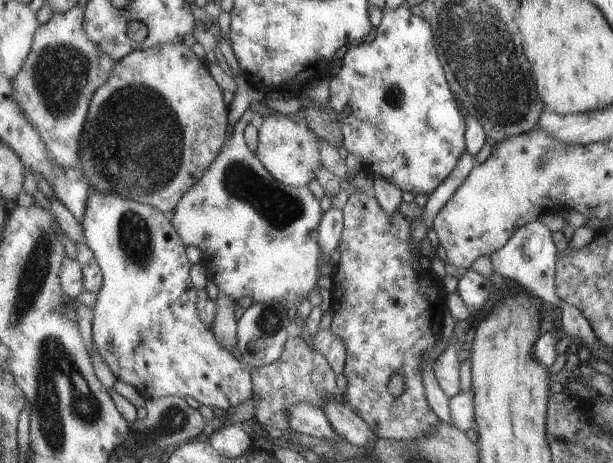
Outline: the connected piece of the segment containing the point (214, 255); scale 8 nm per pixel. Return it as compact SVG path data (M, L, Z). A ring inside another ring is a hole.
M249 108L245 110L241 118L234 124L232 128L232 134L228 136L228 144L224 144L222 152L219 152L219 155L216 157L216 160L212 160L212 164L204 171L204 174L200 176L200 180L196 183L188 192L184 192L183 198L180 199L179 204L176 206L175 210L171 213L170 219L172 224L175 225L175 229L179 234L180 240L183 241L183 244L196 246L200 248L203 252L203 264L205 266L206 273L208 274L208 281L212 282L218 289L218 293L226 294L228 298L236 302L239 298L248 296L252 303L256 302L276 302L277 304L282 304L282 306L289 308L292 306L297 306L304 300L308 299L308 292L314 288L316 284L316 278L318 278L318 254L320 254L319 244L319 224L320 208L318 208L318 200L308 192L307 185L292 187L289 185L281 184L279 181L276 181L270 173L267 172L267 169L260 164L259 157L256 156L256 152L252 152L252 148L248 148L248 133L243 132L245 126L250 122L252 116L256 114Z

